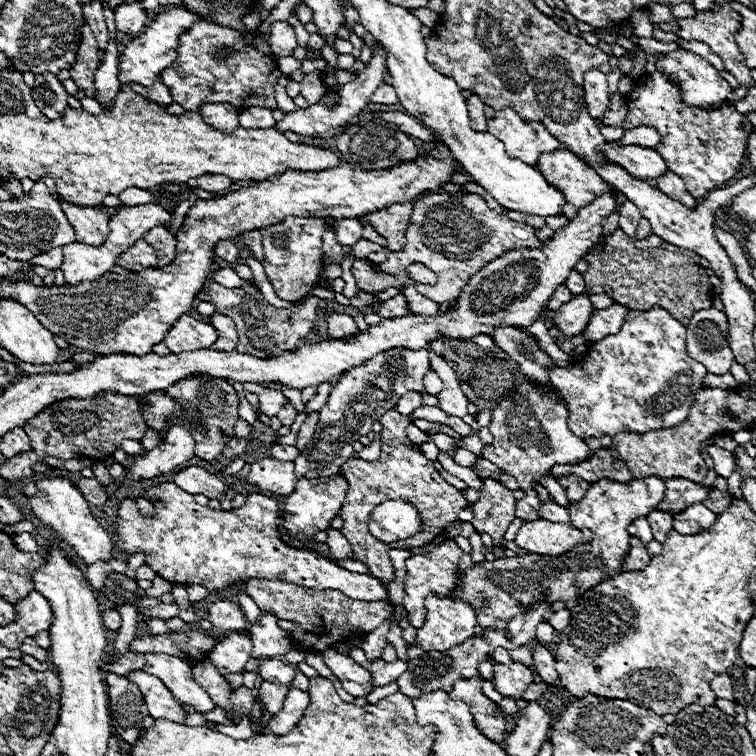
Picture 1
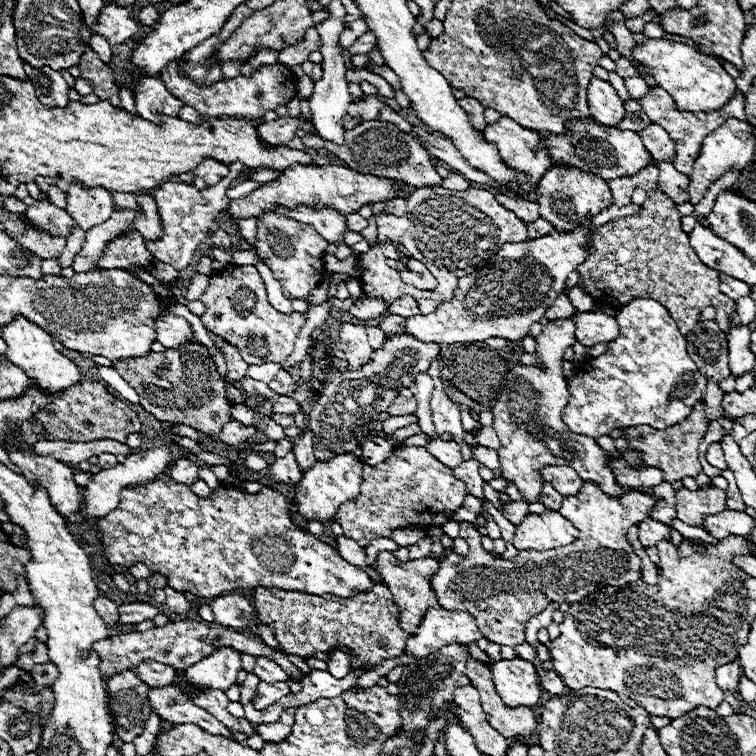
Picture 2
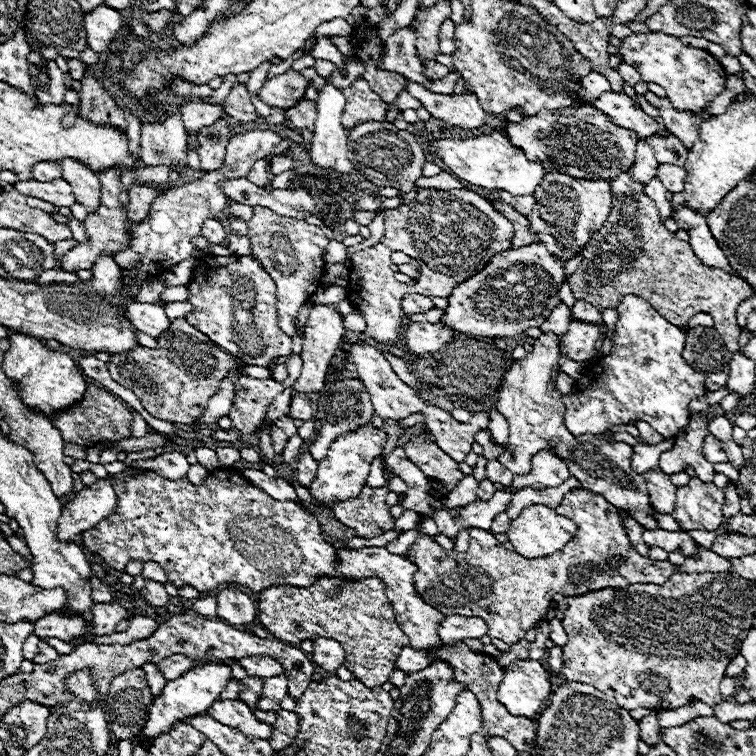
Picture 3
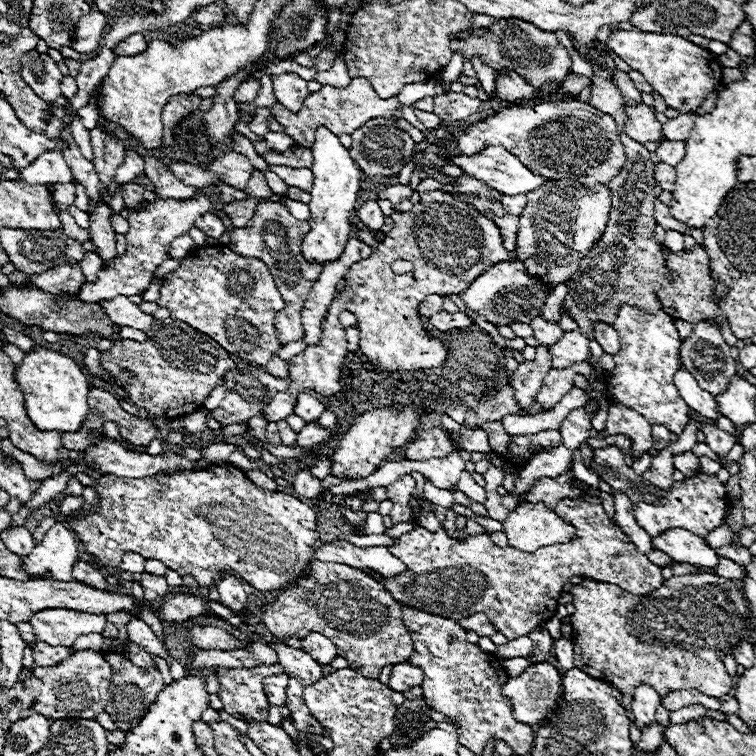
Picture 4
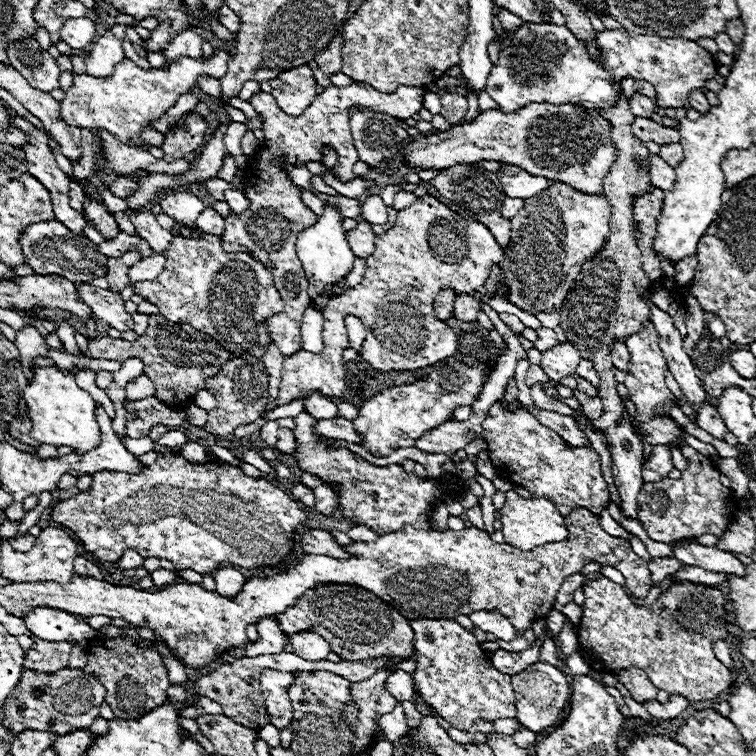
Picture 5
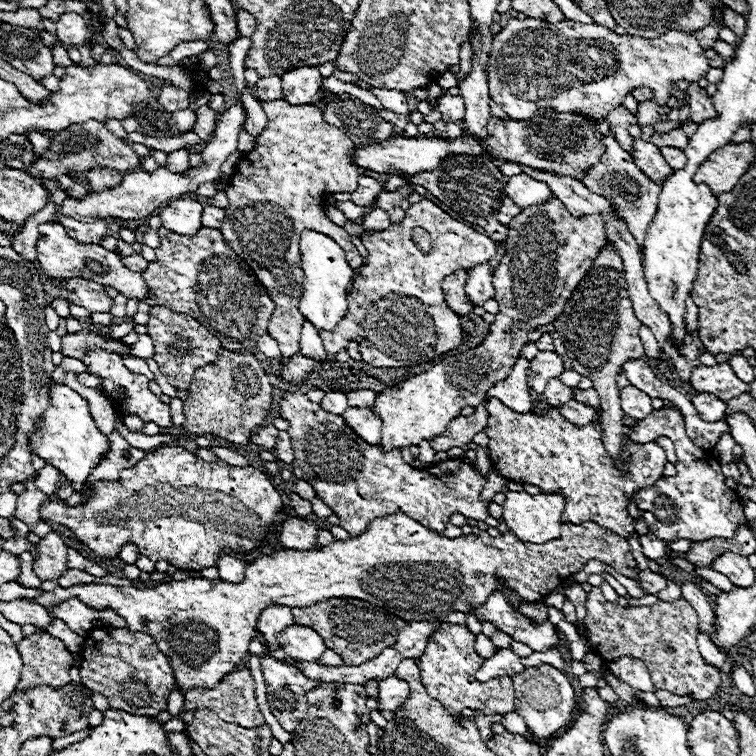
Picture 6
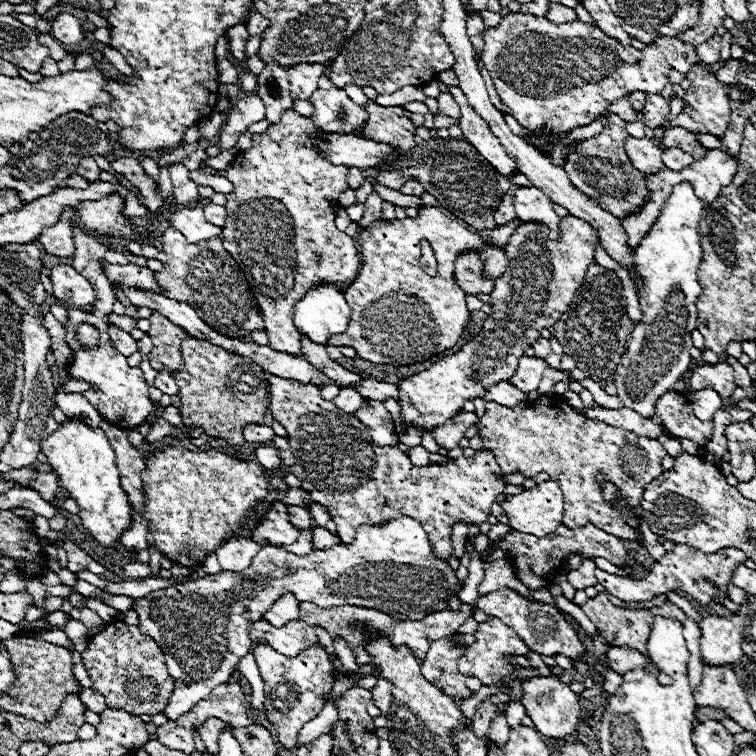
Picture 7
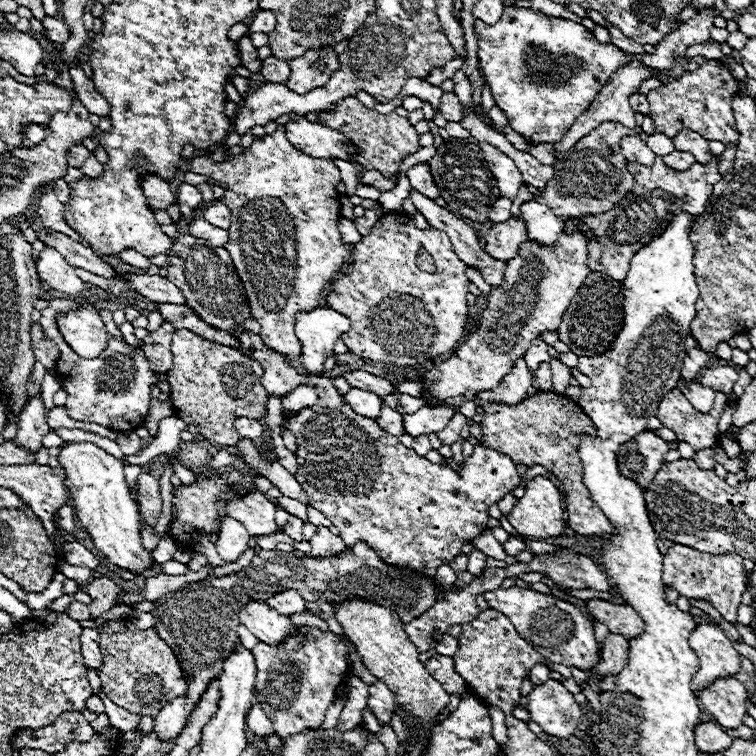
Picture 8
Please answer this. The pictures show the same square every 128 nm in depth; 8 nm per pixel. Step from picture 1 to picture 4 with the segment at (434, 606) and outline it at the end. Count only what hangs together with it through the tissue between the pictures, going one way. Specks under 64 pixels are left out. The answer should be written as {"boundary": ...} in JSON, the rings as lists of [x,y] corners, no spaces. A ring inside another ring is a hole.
{"boundary":[[[476,612],[476,614],[468,616],[468,618],[462,618],[458,624],[460,624],[464,630],[474,630],[478,636],[492,636],[492,634],[498,632],[498,630],[494,628],[494,624],[490,624],[490,620],[488,620],[482,612]],[[402,662],[402,664],[394,664],[388,684],[394,692],[406,692],[414,686],[420,686],[422,680],[424,680],[424,672],[420,672],[420,668],[412,666],[410,662]]]}

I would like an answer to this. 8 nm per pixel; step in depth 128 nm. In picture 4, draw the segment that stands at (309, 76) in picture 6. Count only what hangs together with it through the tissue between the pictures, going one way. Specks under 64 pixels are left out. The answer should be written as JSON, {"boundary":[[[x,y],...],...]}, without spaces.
{"boundary":[[[284,72],[278,76],[272,76],[272,84],[274,84],[276,100],[290,112],[300,112],[304,100],[310,96],[310,92],[306,88],[306,80],[294,72]]]}

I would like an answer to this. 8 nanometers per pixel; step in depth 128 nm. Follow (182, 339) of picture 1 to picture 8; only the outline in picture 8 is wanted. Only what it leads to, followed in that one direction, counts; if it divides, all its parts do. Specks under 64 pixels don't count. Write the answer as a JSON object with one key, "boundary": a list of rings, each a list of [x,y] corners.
{"boundary":[[[44,248],[36,260],[36,270],[40,280],[44,280],[50,288],[68,294],[68,296],[78,296],[84,290],[84,282],[74,274],[74,268],[54,250],[54,248]]]}

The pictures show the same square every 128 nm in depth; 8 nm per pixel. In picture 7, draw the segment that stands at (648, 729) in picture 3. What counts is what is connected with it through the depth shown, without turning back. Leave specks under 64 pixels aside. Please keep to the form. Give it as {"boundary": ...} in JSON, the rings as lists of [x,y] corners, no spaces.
{"boundary":[[[618,646],[618,648],[610,648],[608,650],[608,662],[610,662],[610,668],[618,674],[624,674],[636,666],[644,666],[644,656],[634,650],[634,648],[628,648],[628,646]]]}

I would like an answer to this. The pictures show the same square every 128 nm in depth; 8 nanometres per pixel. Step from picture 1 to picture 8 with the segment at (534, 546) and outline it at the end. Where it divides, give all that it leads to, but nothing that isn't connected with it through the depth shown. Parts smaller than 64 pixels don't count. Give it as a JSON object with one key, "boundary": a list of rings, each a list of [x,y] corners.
{"boundary":[[[542,476],[528,480],[528,484],[524,486],[524,496],[518,498],[508,520],[514,526],[514,530],[526,538],[558,538],[558,536],[566,536],[566,528],[568,528],[558,490],[548,478]]]}

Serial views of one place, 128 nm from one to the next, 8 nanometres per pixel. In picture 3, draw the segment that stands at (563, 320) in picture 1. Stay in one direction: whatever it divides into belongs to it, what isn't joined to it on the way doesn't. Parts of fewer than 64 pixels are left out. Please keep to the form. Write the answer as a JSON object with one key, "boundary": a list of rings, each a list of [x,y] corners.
{"boundary":[[[540,334],[536,338],[534,350],[524,358],[516,360],[504,376],[500,386],[500,398],[496,402],[496,410],[504,414],[510,422],[510,452],[498,456],[498,462],[508,468],[512,474],[528,474],[530,458],[542,448],[554,446],[558,456],[568,464],[572,476],[576,476],[584,488],[602,494],[610,504],[624,508],[630,516],[642,524],[644,528],[660,528],[654,514],[658,514],[650,502],[650,494],[646,490],[646,480],[642,474],[634,472],[630,466],[632,446],[626,442],[608,442],[598,436],[580,436],[574,438],[564,426],[564,404],[562,396],[554,390],[554,376],[560,370],[560,336],[556,334]]]}

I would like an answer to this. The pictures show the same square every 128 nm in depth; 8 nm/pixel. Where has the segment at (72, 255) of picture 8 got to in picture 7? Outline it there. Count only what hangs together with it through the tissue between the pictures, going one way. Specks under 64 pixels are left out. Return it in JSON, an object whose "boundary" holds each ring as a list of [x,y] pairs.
{"boundary":[[[102,260],[102,270],[106,274],[106,278],[112,284],[122,284],[122,286],[130,286],[130,288],[138,288],[138,290],[146,290],[146,292],[156,292],[156,294],[164,294],[164,288],[158,286],[154,272],[136,264],[110,264],[106,260]]]}

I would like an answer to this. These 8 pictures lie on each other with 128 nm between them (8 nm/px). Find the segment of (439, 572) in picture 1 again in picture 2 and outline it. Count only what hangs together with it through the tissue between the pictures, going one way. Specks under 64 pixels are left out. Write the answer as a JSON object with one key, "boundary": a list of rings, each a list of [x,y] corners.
{"boundary":[[[380,552],[374,562],[374,570],[378,570],[378,574],[382,576],[382,582],[390,588],[392,600],[398,606],[400,628],[404,628],[404,632],[408,632],[410,636],[416,634],[428,608],[440,608],[440,604],[434,600],[436,598],[434,592],[430,588],[430,576],[436,572],[436,568],[438,568],[438,560],[432,556],[420,558],[420,560],[410,560],[410,562],[400,562],[400,560],[396,560],[396,556],[392,552]]]}

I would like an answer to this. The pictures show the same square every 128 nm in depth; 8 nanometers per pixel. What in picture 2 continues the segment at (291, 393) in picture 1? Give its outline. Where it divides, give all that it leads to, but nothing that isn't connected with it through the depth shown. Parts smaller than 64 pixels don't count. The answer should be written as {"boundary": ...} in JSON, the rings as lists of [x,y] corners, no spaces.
{"boundary":[[[280,370],[268,386],[270,386],[274,392],[278,392],[278,394],[288,394],[288,392],[292,392],[292,390],[294,390],[296,382],[294,382],[292,374],[288,374],[286,370]]]}

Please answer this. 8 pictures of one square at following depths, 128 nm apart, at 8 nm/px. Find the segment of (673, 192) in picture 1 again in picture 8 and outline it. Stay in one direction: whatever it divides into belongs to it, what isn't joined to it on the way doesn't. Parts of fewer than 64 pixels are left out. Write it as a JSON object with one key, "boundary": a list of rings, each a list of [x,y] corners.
{"boundary":[[[624,136],[620,144],[622,144],[622,154],[624,154],[626,160],[638,162],[638,164],[644,164],[644,166],[652,166],[654,164],[656,154],[638,136]]]}

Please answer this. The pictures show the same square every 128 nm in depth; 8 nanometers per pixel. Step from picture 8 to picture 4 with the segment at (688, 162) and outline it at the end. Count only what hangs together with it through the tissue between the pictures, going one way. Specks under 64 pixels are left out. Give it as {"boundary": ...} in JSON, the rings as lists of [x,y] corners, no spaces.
{"boundary":[[[668,140],[668,142],[662,142],[656,148],[656,154],[658,154],[658,158],[664,164],[676,166],[684,158],[684,154],[686,154],[686,144],[684,142],[676,142],[676,140]]]}

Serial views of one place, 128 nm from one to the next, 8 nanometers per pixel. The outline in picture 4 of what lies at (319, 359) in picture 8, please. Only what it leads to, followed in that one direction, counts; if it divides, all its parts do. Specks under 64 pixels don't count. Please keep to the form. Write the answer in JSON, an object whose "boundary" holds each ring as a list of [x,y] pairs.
{"boundary":[[[328,128],[316,130],[316,140],[312,144],[312,174],[314,174],[314,188],[310,200],[310,232],[302,240],[302,254],[310,264],[328,264],[342,256],[348,240],[350,240],[350,216],[356,206],[356,198],[360,192],[360,168],[350,158],[348,150],[340,144],[338,136],[328,132]]]}

